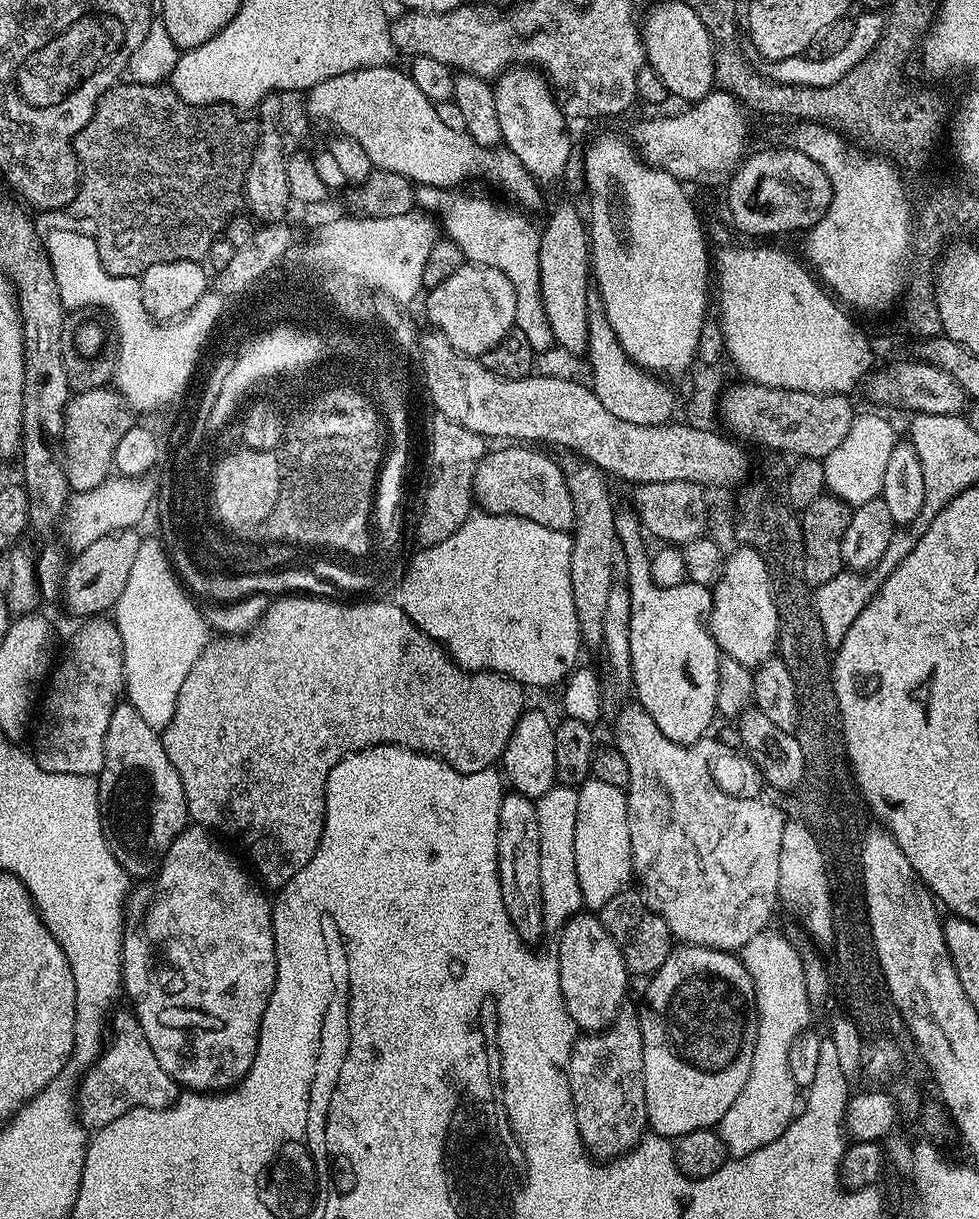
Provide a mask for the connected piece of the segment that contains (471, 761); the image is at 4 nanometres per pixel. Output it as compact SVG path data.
M459 668L446 680L444 694L444 742L437 758L459 772L493 767L503 757L518 718L526 711L525 689L503 672L470 672Z

